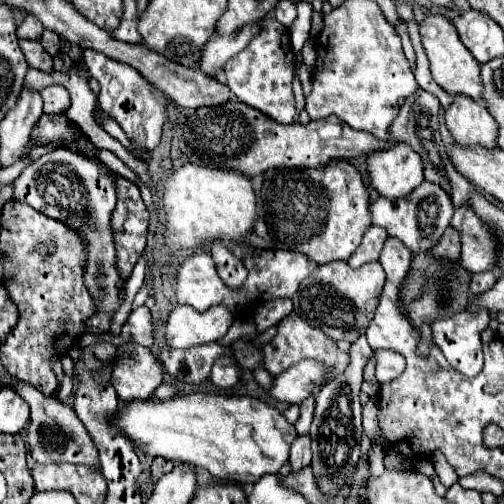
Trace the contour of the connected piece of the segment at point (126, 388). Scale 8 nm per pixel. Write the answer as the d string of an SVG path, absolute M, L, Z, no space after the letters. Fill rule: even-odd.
M121 344L111 378L121 400L149 398L163 382L163 366L149 348Z

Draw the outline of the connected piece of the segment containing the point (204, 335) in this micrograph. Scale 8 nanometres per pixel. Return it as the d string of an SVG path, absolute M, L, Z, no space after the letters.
M177 306L167 322L167 344L171 348L191 348L199 344L219 342L233 322L227 306L213 306L209 310L195 310Z

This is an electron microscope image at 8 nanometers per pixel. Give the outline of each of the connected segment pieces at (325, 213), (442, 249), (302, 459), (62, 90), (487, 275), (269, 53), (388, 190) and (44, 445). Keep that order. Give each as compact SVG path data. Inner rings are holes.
M329 160L313 174L311 168L265 172L257 214L265 220L275 250L301 252L317 264L347 260L371 226L369 190L363 184L361 174L345 160Z
M449 226L443 232L443 236L437 242L437 246L433 248L433 256L447 258L447 260L457 260L459 254L461 254L461 236L453 226Z
M303 434L303 436L297 436L297 440L293 442L291 446L291 468L297 472L299 468L305 468L309 462L311 462L311 436L309 434Z
M45 86L41 90L41 96L43 96L43 112L45 114L63 114L71 100L69 100L69 92L65 86Z
M479 272L479 274L473 274L473 280L471 280L471 284L469 284L471 294L473 294L473 296L479 296L479 294L487 292L489 288L493 288L495 282L497 282L497 278L495 278L493 272Z
M273 16L263 20L263 30L251 44L227 60L225 74L227 86L237 96L239 102L263 112L265 116L281 122L291 124L295 122L295 98L293 98L293 72L295 72L295 54L291 50L289 32L283 28Z
M401 142L387 152L373 152L367 156L367 180L385 198L407 196L423 182L421 156Z
M19 382L13 388L31 406L31 424L27 430L27 440L29 440L31 456L35 462L39 462L39 464L73 462L73 464L85 464L89 468L99 468L97 446L93 444L87 428L81 424L77 414L73 414L71 406L61 404L53 396L43 396L37 388L33 388L25 382Z

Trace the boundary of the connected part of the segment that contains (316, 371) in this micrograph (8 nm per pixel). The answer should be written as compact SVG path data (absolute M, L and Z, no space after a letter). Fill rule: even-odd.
M305 360L275 376L267 394L277 402L301 404L311 396L313 386L319 384L325 384L325 368L321 368L321 364L313 364L313 360Z

